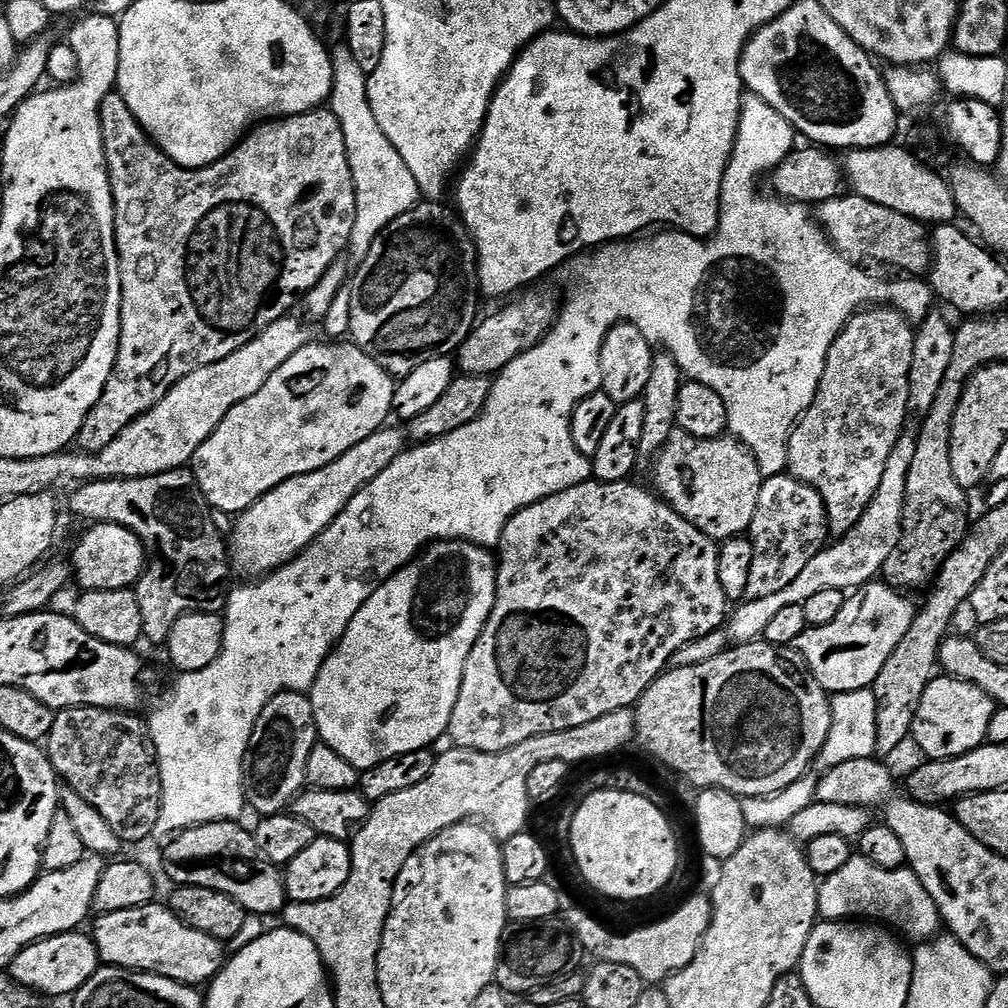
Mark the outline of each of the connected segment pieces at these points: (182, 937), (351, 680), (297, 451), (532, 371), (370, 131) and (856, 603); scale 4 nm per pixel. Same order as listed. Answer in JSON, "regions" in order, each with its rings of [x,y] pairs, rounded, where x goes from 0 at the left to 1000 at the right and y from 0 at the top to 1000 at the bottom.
{"regions":[[[[152,895],[129,903],[106,905],[94,910],[93,932],[100,953],[113,960],[130,960],[137,964],[153,964],[188,978],[209,974],[224,955],[223,938],[200,923],[185,919],[170,900]]],[[[439,536],[432,540],[425,541],[418,547],[413,555],[406,558],[402,563],[397,563],[381,578],[373,588],[363,596],[351,609],[347,621],[341,626],[341,631],[337,638],[329,644],[323,653],[312,681],[308,685],[308,693],[312,712],[313,713],[313,724],[316,733],[322,738],[326,738],[343,756],[347,756],[358,764],[368,764],[377,758],[382,758],[384,754],[393,754],[397,750],[402,750],[408,746],[420,746],[428,743],[429,737],[438,729],[444,725],[444,717],[448,711],[450,700],[456,691],[456,682],[460,672],[460,662],[466,653],[466,645],[474,637],[482,617],[492,600],[492,569],[494,566],[493,557],[489,549],[483,544],[476,544],[472,540],[466,540],[463,536]]],[[[321,340],[325,341],[303,341],[300,347],[296,347],[296,351],[292,351],[292,355],[276,365],[264,383],[256,387],[256,391],[232,403],[232,407],[220,415],[216,427],[212,427],[212,431],[204,435],[200,442],[196,442],[188,467],[205,494],[206,501],[215,509],[242,508],[276,481],[331,458],[343,450],[343,446],[355,442],[355,438],[367,435],[367,431],[386,420],[385,412],[388,414],[391,409],[389,400],[394,378],[352,341]]],[[[743,94],[738,100],[734,110],[734,125],[730,134],[730,144],[726,150],[726,156],[722,162],[722,168],[716,181],[716,192],[714,193],[714,225],[710,227],[710,233],[701,237],[693,238],[691,234],[686,234],[684,230],[674,228],[655,228],[652,234],[644,238],[632,237],[630,240],[604,240],[582,252],[576,252],[566,259],[567,279],[563,282],[563,299],[558,302],[552,314],[552,322],[542,331],[542,335],[534,343],[528,345],[522,351],[510,355],[506,363],[502,363],[496,372],[488,377],[488,390],[484,396],[484,403],[480,410],[470,419],[458,423],[458,428],[464,431],[464,472],[468,472],[472,478],[476,478],[484,488],[545,488],[548,492],[558,486],[565,486],[574,480],[580,480],[588,475],[587,458],[582,452],[578,452],[569,442],[569,431],[567,430],[567,412],[569,407],[581,395],[596,388],[597,359],[595,352],[599,346],[599,340],[603,330],[613,321],[628,321],[637,327],[637,331],[647,342],[660,341],[662,348],[673,359],[676,370],[684,378],[704,383],[716,399],[720,399],[722,408],[722,423],[725,432],[738,440],[750,451],[750,457],[754,463],[754,471],[761,474],[773,472],[782,462],[782,436],[790,422],[794,420],[795,413],[801,409],[802,404],[808,399],[808,395],[813,386],[815,371],[819,367],[819,355],[823,351],[823,343],[833,334],[837,324],[845,317],[850,310],[856,310],[862,304],[880,304],[888,306],[900,313],[902,318],[916,319],[921,316],[926,309],[927,291],[924,281],[915,279],[913,276],[889,276],[893,278],[868,278],[864,269],[858,268],[852,262],[845,262],[841,257],[825,245],[816,225],[808,217],[801,205],[797,202],[787,202],[781,198],[771,196],[769,193],[754,191],[754,175],[761,176],[774,162],[786,152],[792,143],[792,132],[772,109],[768,109],[756,97]]],[[[337,42],[332,49],[328,49],[329,58],[329,93],[327,96],[327,109],[331,117],[335,117],[335,125],[339,125],[339,137],[343,137],[343,153],[347,161],[347,173],[351,177],[351,188],[353,189],[353,215],[351,216],[351,228],[347,239],[347,250],[350,250],[354,256],[360,256],[365,253],[369,247],[369,241],[385,229],[399,212],[403,212],[408,206],[418,201],[419,195],[415,188],[415,181],[411,181],[411,173],[407,173],[407,165],[399,161],[399,153],[391,149],[387,137],[379,133],[379,125],[375,125],[371,118],[371,109],[367,109],[365,100],[365,76],[366,72],[351,62],[351,54],[347,54],[344,44]]],[[[866,577],[857,580],[856,583],[848,584],[838,594],[835,605],[831,605],[831,613],[819,621],[807,623],[803,621],[788,640],[789,646],[794,646],[794,651],[799,655],[801,666],[817,682],[822,688],[831,687],[846,687],[856,683],[864,683],[869,678],[871,669],[875,669],[875,661],[879,661],[879,655],[895,633],[899,633],[899,627],[907,617],[911,603],[900,595],[896,586],[890,585],[880,577]]]]}

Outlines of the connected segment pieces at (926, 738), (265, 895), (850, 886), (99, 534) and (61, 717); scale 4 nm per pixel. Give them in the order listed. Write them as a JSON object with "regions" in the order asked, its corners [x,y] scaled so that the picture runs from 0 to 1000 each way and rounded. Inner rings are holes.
{"regions":[[[[939,669],[930,670],[919,681],[915,696],[911,696],[904,737],[909,737],[921,754],[945,754],[957,750],[979,735],[982,712],[988,707],[989,701],[989,697],[970,681]]],[[[234,815],[221,817],[201,817],[196,821],[184,822],[163,845],[163,861],[167,869],[179,879],[191,877],[208,883],[216,883],[232,895],[242,900],[243,906],[254,909],[270,909],[281,906],[284,900],[284,886],[282,884],[282,866],[275,858],[269,857],[259,849],[254,841],[254,831],[249,824],[246,825]]],[[[854,847],[846,848],[845,853],[831,863],[831,867],[816,870],[812,899],[813,908],[818,914],[868,915],[888,923],[894,930],[913,933],[909,935],[924,934],[935,921],[933,904],[927,891],[923,891],[919,879],[915,879],[904,861],[898,859],[879,863],[875,859],[867,859],[867,855]]],[[[92,519],[90,524],[91,526],[76,540],[71,556],[69,555],[74,578],[76,575],[80,584],[89,587],[131,583],[145,563],[143,540],[127,524],[116,520]]],[[[110,702],[57,705],[46,735],[46,749],[63,777],[101,808],[105,819],[124,838],[135,837],[156,824],[161,792],[159,757],[146,717],[135,708]]]]}

